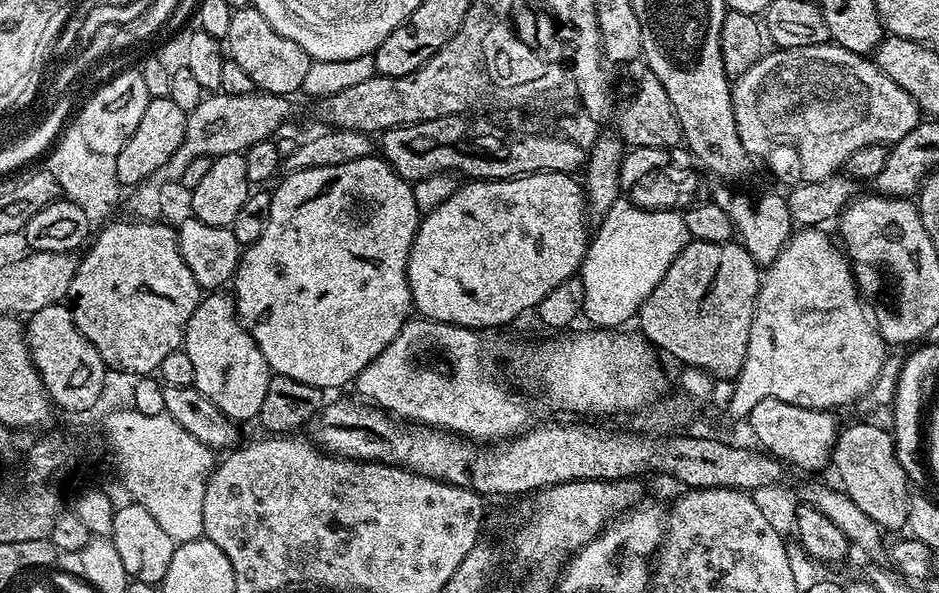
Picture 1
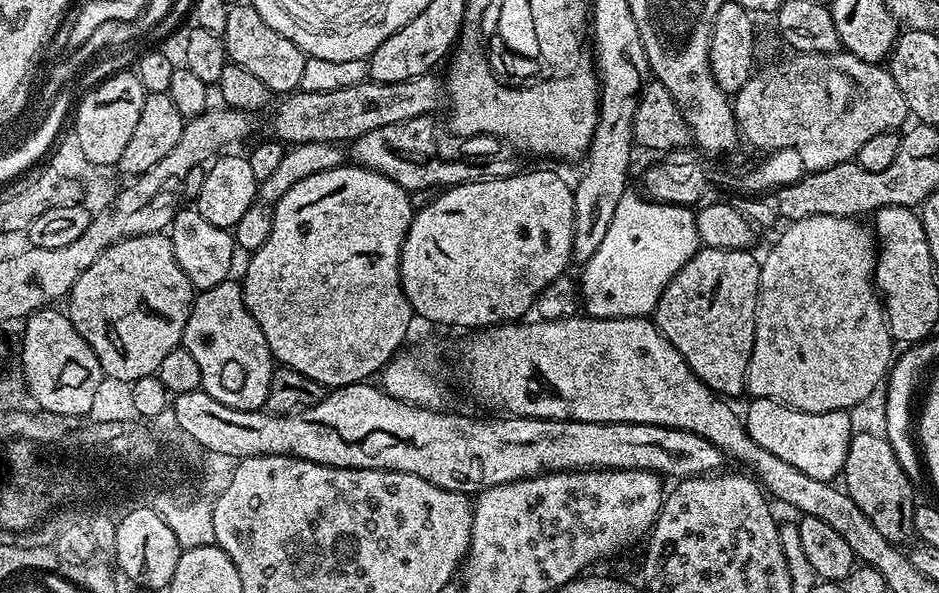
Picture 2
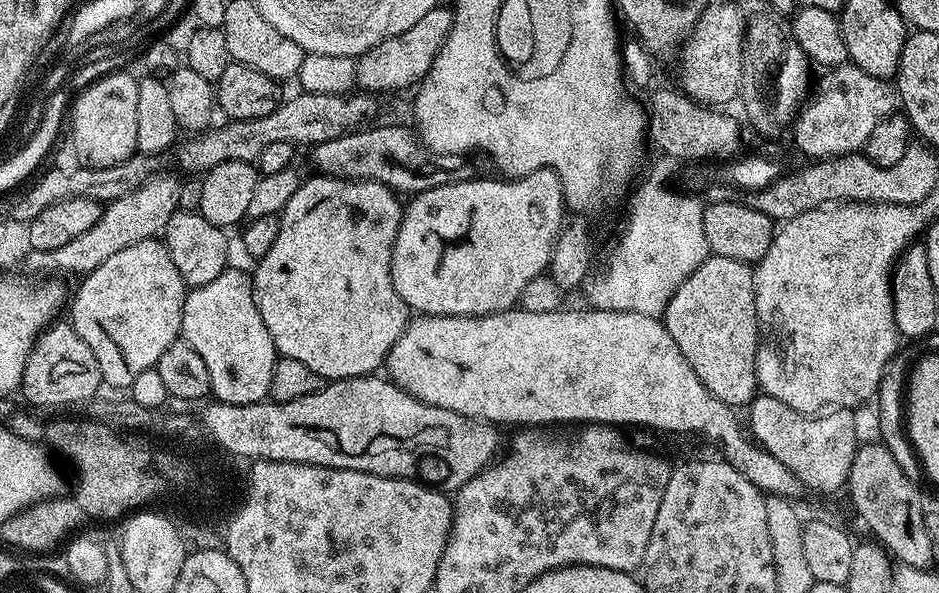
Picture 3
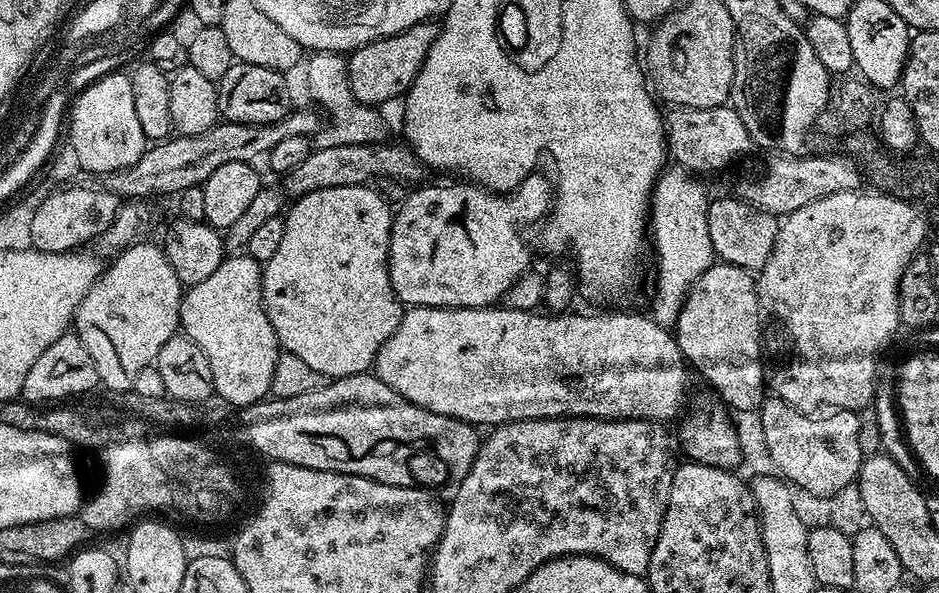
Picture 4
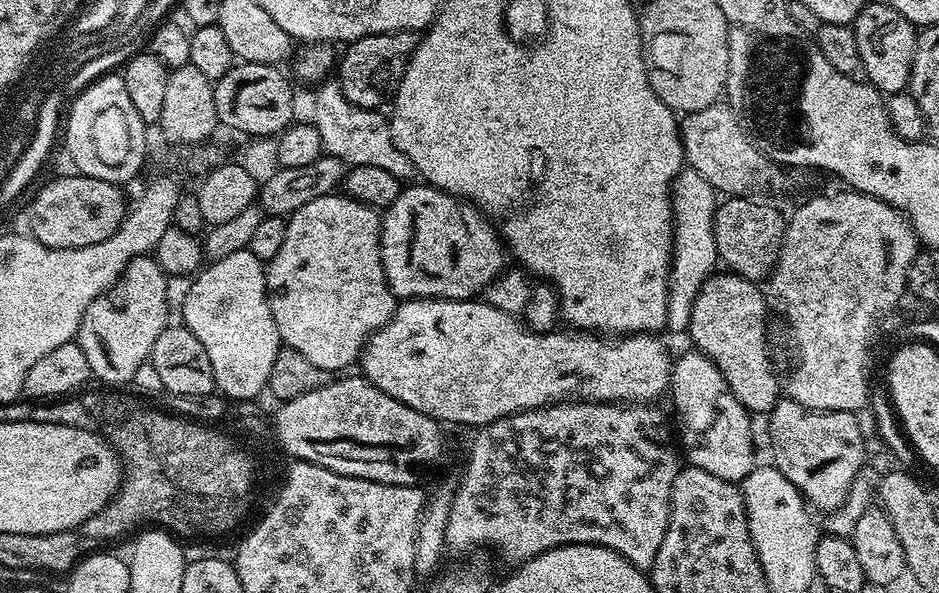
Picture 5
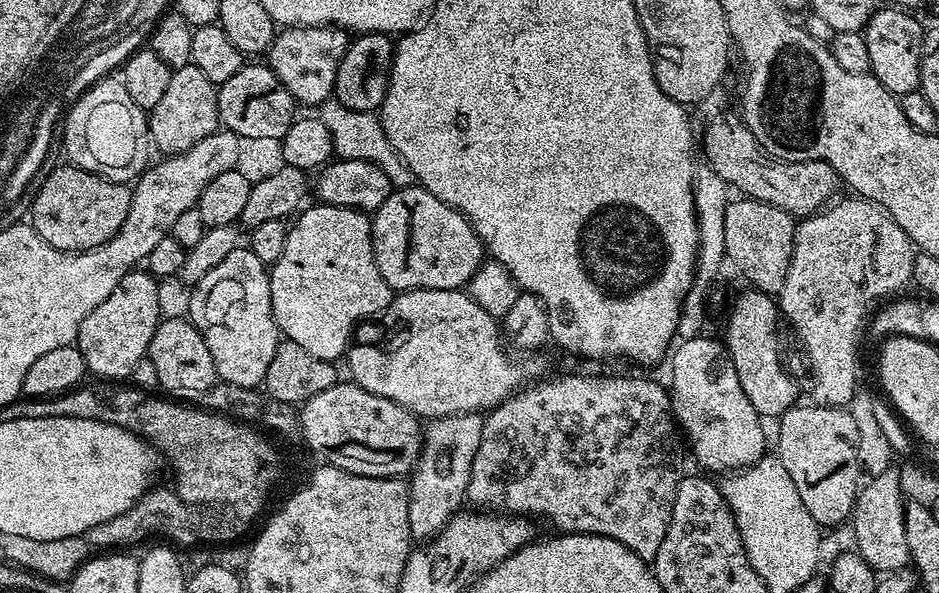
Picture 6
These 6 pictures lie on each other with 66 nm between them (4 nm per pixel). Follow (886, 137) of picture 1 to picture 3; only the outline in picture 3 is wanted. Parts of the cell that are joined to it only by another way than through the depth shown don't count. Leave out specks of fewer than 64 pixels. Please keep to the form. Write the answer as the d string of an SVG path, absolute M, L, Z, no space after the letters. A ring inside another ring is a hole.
M851 62L839 64L836 68L827 69L820 81L815 81L814 91L805 99L795 121L796 144L808 158L825 158L859 153L874 131L874 126L882 122L882 118L893 115L898 100L894 88L887 80L879 80L866 74L857 64Z

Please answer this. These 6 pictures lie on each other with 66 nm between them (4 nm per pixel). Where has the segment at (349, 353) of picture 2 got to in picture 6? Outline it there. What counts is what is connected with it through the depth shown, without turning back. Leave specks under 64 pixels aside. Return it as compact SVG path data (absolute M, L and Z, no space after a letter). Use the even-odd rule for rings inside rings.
M319 202L313 205L313 208L305 207L295 217L296 225L293 223L288 229L286 250L282 250L282 258L271 265L268 281L272 317L283 339L298 342L298 346L314 354L314 358L336 362L339 361L339 356L341 359L347 353L357 327L369 318L379 317L387 308L394 290L388 285L386 278L382 278L378 262L374 258L371 219L357 208Z

